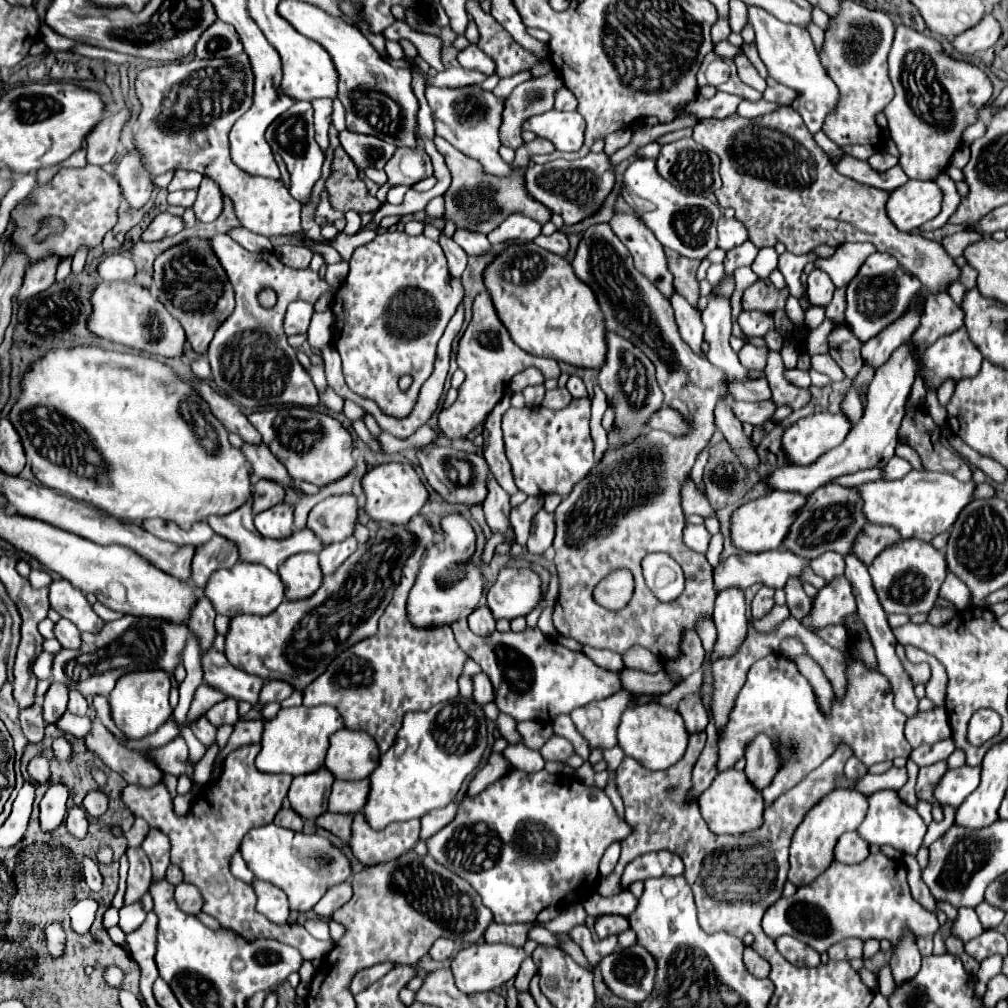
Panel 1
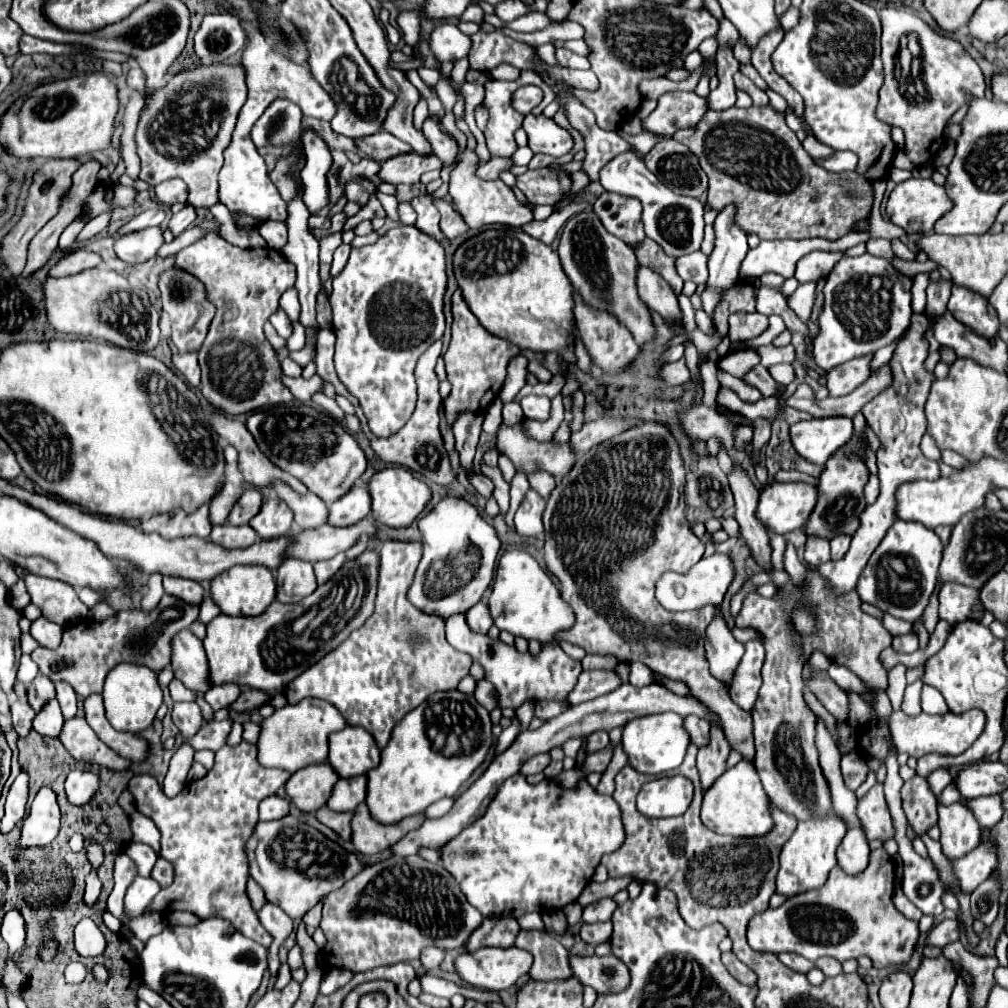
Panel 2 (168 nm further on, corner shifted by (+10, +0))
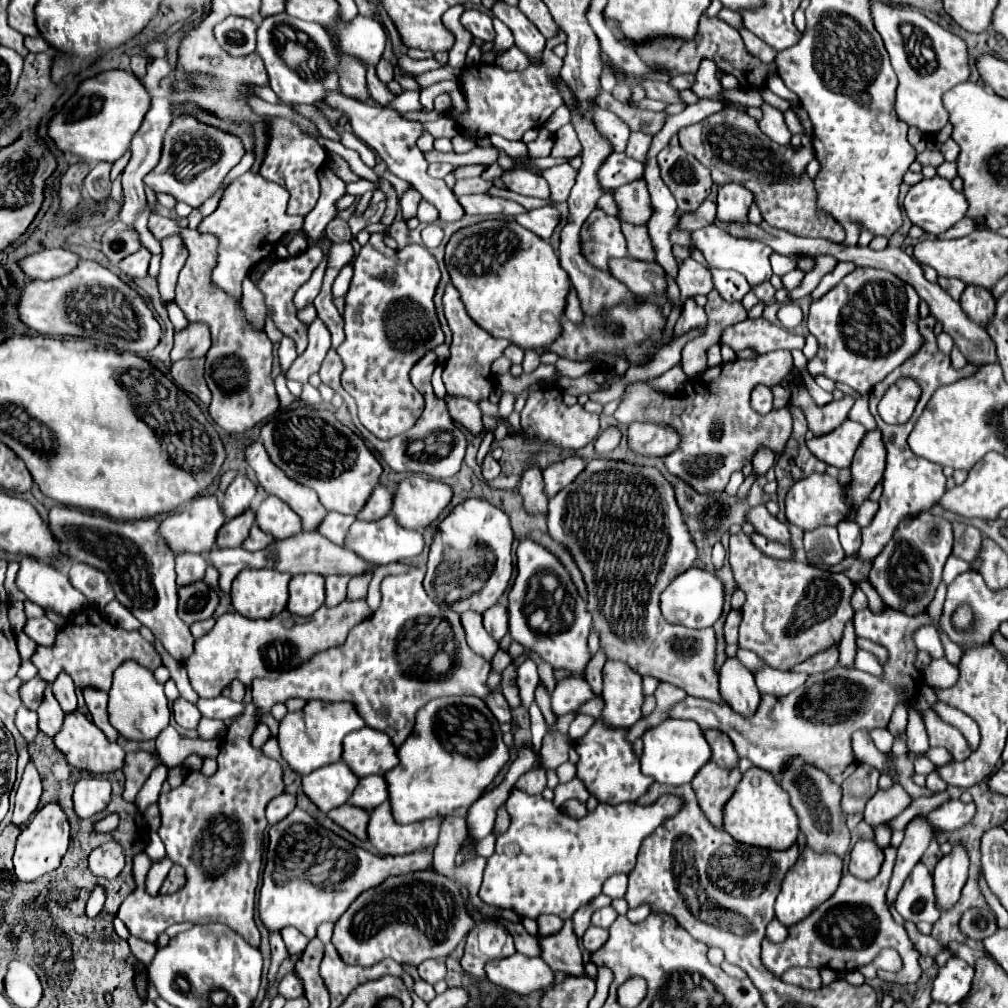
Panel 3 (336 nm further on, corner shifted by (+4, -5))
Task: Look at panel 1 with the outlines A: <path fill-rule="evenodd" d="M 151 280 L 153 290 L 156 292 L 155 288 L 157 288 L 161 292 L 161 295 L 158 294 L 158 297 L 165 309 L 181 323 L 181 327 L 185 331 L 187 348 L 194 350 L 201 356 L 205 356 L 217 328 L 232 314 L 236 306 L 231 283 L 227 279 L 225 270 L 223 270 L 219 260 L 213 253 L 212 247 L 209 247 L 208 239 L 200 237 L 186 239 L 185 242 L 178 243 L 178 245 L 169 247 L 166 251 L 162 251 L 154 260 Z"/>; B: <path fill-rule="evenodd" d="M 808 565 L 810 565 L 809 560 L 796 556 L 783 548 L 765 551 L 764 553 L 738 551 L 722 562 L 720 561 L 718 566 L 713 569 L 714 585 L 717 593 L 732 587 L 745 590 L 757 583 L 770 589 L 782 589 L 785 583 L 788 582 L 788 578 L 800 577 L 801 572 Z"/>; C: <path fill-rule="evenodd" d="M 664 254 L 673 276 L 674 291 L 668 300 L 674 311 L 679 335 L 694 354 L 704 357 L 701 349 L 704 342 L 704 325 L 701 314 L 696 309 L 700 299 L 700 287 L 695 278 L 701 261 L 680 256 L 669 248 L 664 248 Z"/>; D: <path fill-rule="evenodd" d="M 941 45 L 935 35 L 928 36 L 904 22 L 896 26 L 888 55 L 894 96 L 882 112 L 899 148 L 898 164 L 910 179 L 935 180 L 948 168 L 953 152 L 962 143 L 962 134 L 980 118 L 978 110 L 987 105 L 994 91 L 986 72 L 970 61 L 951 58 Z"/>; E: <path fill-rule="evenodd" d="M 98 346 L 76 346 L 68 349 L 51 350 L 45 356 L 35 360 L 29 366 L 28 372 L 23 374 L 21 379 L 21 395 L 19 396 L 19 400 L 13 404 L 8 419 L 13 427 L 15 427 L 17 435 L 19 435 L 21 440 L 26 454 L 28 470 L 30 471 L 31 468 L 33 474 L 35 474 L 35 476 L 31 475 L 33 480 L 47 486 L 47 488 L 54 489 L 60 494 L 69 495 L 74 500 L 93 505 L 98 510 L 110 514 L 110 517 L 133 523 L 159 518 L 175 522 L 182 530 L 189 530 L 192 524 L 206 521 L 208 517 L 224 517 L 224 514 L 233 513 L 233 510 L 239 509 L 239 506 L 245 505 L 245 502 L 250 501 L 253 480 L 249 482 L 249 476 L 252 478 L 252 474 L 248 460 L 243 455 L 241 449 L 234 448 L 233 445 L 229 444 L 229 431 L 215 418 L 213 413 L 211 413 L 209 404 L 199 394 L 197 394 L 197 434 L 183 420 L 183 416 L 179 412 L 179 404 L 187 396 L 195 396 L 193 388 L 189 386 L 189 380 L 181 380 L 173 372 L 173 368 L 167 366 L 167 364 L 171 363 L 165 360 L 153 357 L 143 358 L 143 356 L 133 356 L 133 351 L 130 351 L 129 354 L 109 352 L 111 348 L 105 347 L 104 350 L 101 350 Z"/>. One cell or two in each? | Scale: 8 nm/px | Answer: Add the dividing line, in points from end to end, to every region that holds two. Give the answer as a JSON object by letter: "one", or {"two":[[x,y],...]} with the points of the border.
{"A":"one","B":"one","C":{"two":[[674,291],[676,290],[695,307]]},"D":"one","E":"one"}

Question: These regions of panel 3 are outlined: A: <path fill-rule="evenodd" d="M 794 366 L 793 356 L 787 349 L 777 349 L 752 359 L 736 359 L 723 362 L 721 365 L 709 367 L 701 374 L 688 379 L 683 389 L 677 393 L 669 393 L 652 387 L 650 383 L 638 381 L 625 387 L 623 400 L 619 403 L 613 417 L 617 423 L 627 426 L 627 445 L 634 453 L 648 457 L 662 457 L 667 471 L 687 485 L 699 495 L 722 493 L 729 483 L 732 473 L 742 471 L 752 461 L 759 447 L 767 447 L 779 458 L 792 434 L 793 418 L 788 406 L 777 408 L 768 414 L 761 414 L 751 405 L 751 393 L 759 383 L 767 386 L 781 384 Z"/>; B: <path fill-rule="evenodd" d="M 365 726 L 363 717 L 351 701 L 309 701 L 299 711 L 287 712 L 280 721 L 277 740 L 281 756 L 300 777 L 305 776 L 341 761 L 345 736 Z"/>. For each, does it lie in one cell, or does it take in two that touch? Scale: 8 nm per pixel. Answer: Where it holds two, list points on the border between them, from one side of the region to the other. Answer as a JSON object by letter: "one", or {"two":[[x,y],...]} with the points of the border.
{"A":{"two":[[627,426],[632,422],[646,421],[671,429],[677,436],[676,446],[661,456]]},"B":"one"}

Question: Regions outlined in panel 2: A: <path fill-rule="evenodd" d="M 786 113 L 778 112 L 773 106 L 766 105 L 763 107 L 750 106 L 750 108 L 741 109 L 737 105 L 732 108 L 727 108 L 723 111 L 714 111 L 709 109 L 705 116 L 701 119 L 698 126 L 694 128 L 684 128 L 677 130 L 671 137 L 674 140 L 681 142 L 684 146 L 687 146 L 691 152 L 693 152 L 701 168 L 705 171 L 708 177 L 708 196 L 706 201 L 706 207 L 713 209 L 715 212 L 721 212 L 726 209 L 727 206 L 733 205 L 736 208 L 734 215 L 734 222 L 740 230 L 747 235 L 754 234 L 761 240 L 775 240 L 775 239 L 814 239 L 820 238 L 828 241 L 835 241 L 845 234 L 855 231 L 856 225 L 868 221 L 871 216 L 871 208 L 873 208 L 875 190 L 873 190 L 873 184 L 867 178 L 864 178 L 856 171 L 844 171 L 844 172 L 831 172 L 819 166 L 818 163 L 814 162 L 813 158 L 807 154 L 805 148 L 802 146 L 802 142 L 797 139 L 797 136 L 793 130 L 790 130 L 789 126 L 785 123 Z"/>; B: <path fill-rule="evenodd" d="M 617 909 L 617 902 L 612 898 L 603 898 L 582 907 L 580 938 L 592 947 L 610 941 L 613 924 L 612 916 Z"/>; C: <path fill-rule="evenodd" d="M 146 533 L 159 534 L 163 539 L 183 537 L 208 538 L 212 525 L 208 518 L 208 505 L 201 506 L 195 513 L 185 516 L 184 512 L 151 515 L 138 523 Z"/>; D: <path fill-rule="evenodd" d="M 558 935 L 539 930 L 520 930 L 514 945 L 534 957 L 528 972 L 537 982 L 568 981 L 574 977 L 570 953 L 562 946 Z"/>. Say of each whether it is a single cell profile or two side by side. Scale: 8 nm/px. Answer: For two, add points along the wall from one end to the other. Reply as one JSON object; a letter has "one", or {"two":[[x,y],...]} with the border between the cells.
{"A":"one","B":{"two":[[611,921],[597,922],[584,923]]},"C":"one","D":"one"}

